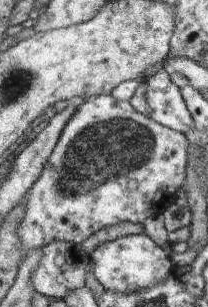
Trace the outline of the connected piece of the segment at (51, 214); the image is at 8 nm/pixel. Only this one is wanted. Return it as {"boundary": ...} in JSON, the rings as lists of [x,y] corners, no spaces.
{"boundary":[[[99,94],[98,96],[91,96],[83,103],[76,107],[73,115],[65,124],[61,135],[59,136],[57,145],[54,147],[52,154],[49,156],[40,178],[31,186],[28,191],[26,210],[20,224],[16,231],[21,241],[20,247],[25,257],[31,251],[36,251],[37,248],[43,248],[53,241],[63,240],[71,242],[72,244],[82,244],[93,233],[99,232],[100,229],[108,228],[109,226],[121,222],[135,222],[142,223],[148,219],[149,216],[156,216],[162,214],[164,209],[168,207],[174,200],[174,192],[185,183],[185,168],[187,167],[187,148],[189,146],[187,135],[181,132],[169,129],[167,126],[161,125],[151,117],[144,116],[128,101],[117,100],[112,94]]]}

